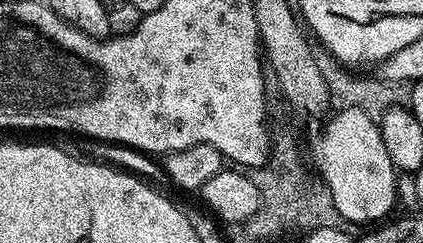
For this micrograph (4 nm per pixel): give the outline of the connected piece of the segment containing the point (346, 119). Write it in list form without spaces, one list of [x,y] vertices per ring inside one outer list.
[[[345,106],[338,116],[328,117],[329,125],[318,138],[313,152],[317,155],[317,168],[325,179],[324,187],[333,195],[342,221],[373,226],[386,219],[384,216],[397,200],[399,173],[393,167],[391,154],[387,154],[380,123],[363,109],[353,107],[357,106]]]

